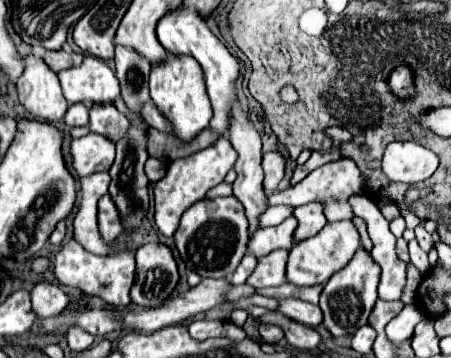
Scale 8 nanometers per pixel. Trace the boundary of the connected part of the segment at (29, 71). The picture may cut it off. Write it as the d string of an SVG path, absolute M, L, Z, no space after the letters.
M30 53L24 59L24 71L16 81L20 103L26 111L40 121L60 123L68 109L68 103L62 95L58 75L46 67L44 59Z

